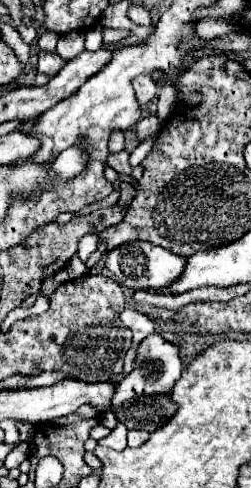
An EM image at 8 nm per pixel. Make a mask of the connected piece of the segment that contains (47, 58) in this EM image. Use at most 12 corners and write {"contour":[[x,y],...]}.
{"contour":[[39,52],[39,72],[55,76],[65,60],[57,52]]}

